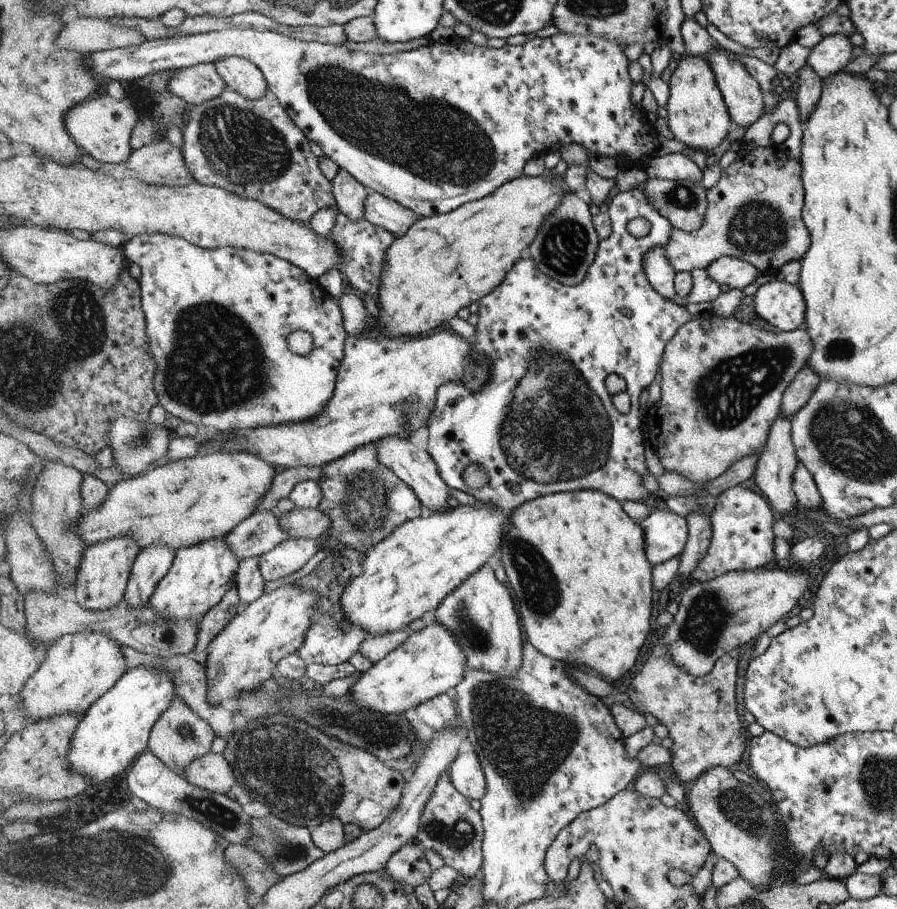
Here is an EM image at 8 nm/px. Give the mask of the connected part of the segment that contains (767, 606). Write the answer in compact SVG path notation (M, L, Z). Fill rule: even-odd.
M774 565L755 571L734 571L716 577L712 581L694 582L682 594L678 612L673 616L671 625L666 626L662 641L670 651L673 662L680 670L693 677L703 677L715 668L716 661L738 649L740 644L750 642L754 636L766 632L778 620L782 620L804 592L808 592L810 582L807 574L796 573L793 566Z

